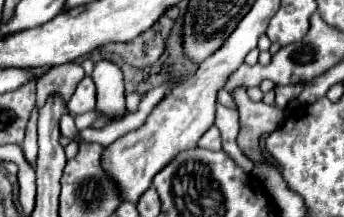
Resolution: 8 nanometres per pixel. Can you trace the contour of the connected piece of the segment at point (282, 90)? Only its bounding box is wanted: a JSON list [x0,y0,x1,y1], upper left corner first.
[274,84,302,108]

